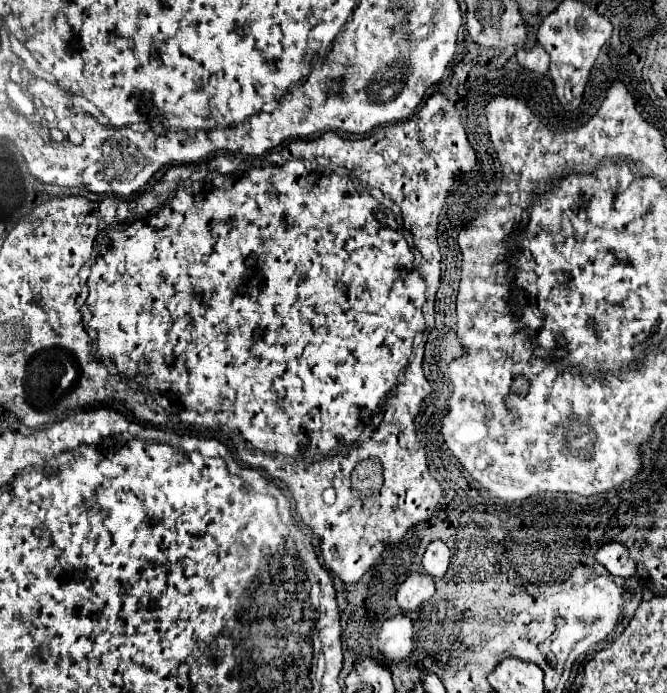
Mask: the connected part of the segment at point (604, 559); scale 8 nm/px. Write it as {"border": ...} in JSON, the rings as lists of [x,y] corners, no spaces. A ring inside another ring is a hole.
{"border":[[[606,543],[596,551],[596,563],[604,565],[612,575],[630,577],[636,571],[634,561],[628,557],[628,551],[622,543]]]}

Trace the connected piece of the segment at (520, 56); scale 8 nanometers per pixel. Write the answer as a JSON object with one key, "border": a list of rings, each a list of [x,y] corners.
{"border":[[[534,45],[532,49],[518,49],[516,59],[526,69],[532,69],[532,71],[538,71],[538,73],[548,71],[548,53],[544,51],[542,45]]]}

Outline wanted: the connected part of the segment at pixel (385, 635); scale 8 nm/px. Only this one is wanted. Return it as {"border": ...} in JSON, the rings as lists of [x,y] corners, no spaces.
{"border":[[[400,613],[382,623],[382,629],[378,635],[378,649],[384,655],[388,665],[394,665],[410,657],[412,647],[414,647],[412,619],[408,615]]]}

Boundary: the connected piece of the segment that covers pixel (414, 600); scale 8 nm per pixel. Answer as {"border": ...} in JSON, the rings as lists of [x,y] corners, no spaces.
{"border":[[[412,573],[408,579],[398,587],[398,605],[404,613],[420,607],[424,601],[428,601],[434,595],[434,579],[426,573]]]}

